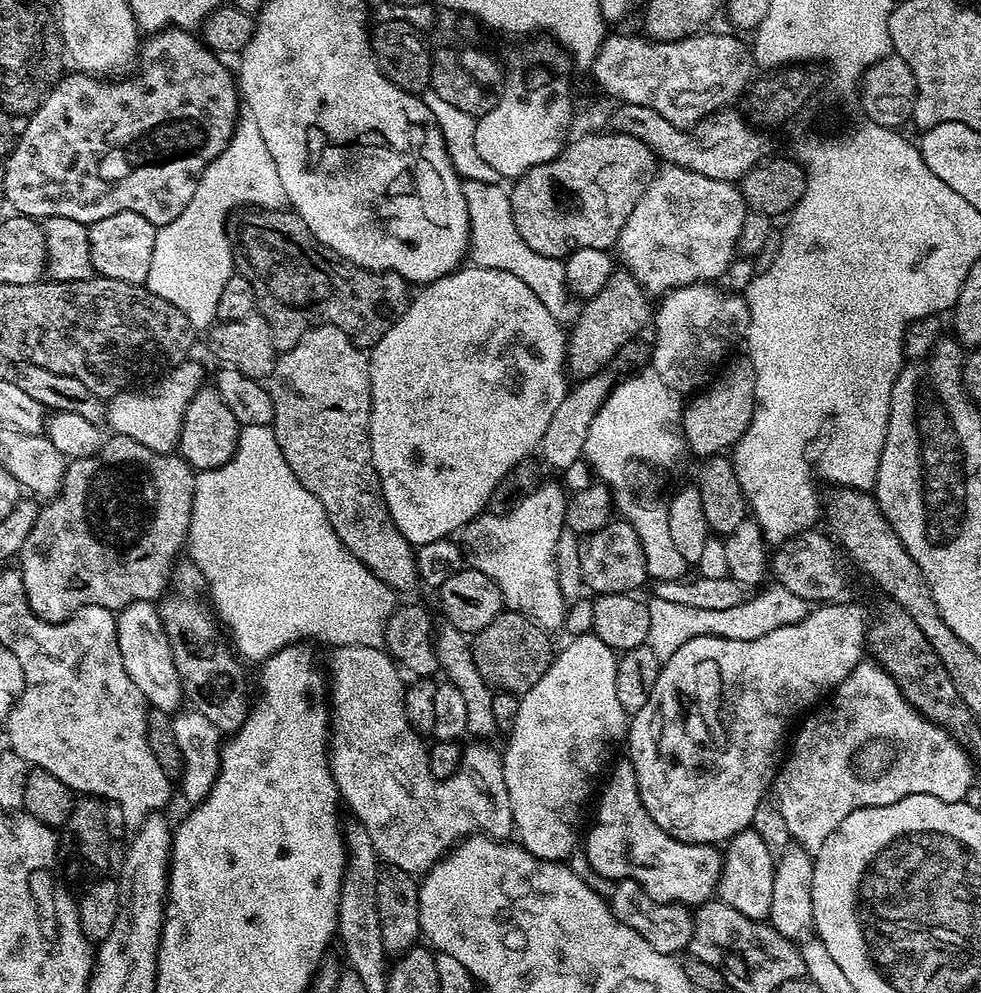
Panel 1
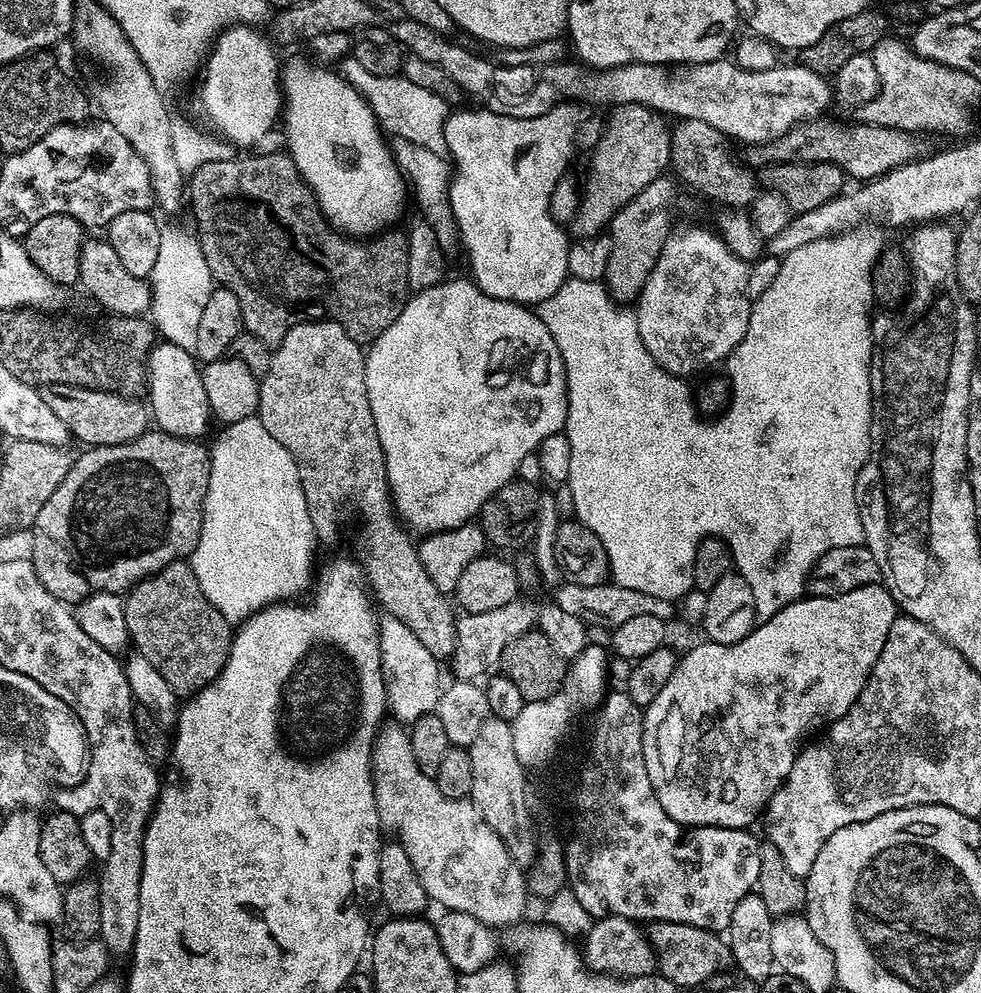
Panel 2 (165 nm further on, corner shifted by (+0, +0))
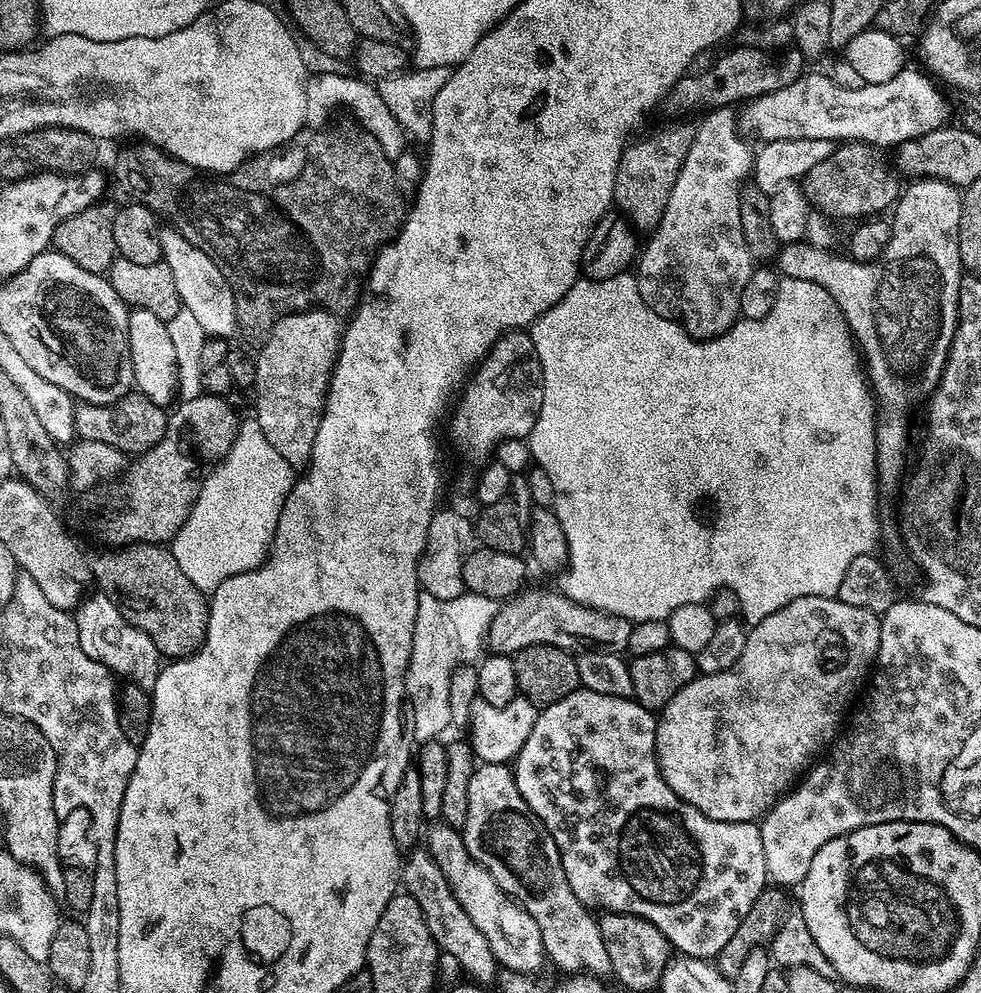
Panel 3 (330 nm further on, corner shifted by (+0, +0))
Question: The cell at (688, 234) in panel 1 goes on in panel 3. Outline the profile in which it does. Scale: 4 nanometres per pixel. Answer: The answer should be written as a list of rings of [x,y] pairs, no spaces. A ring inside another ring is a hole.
[[[916,178],[901,191],[890,216],[892,233],[882,258],[873,263],[856,261],[847,254],[835,256],[827,247],[811,242],[786,244],[779,249],[779,271],[787,278],[802,278],[825,288],[830,294],[835,311],[850,329],[863,367],[866,380],[878,401],[876,425],[876,470],[881,477],[896,480],[904,472],[904,455],[908,452],[908,420],[912,407],[936,391],[938,382],[948,366],[948,351],[956,326],[960,323],[960,219],[962,192],[947,180]]]

